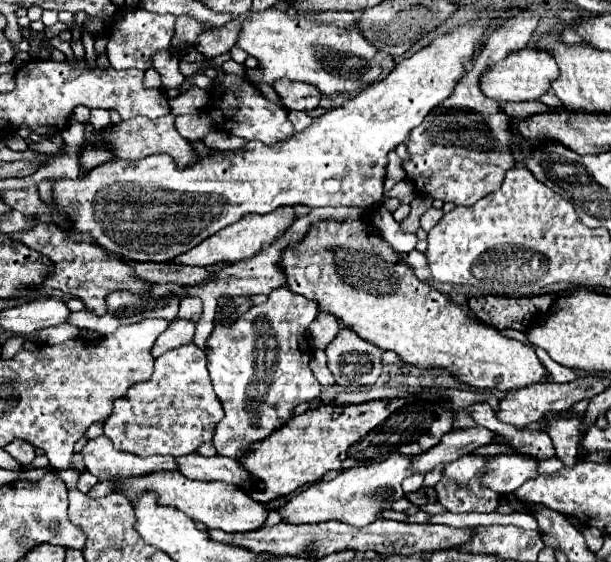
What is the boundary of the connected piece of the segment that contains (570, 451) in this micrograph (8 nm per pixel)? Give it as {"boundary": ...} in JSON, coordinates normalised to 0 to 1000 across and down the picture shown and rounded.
{"boundary":[[[895,733],[892,737],[895,751],[885,754],[885,765],[892,772],[899,772],[899,779],[905,783],[905,794],[912,801],[912,815],[925,829],[944,826],[948,783],[961,762],[951,744],[954,744],[954,737],[928,740],[928,733]]]}

